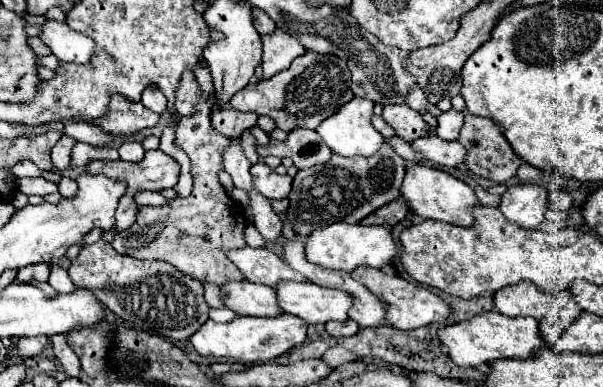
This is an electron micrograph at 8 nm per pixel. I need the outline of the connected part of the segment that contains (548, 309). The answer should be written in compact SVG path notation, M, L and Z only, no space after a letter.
M520 282L520 284L498 290L494 294L494 306L498 312L502 312L504 316L510 316L510 318L516 318L516 316L536 318L540 322L540 330L550 346L554 346L554 342L560 338L560 334L564 334L568 330L568 326L574 324L582 316L582 308L578 306L578 302L574 300L574 296L568 290L558 292L558 294L546 294L546 292L540 292L532 282Z

